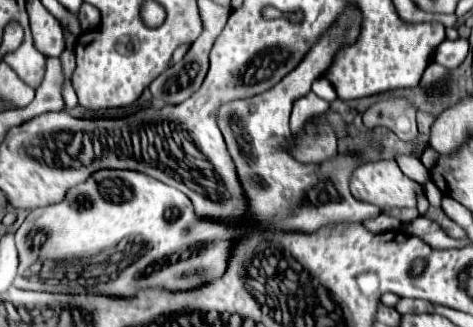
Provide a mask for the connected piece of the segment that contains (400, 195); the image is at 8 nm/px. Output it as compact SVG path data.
M378 160L360 164L350 176L350 190L358 200L380 208L412 208L420 184L406 178L396 160Z

